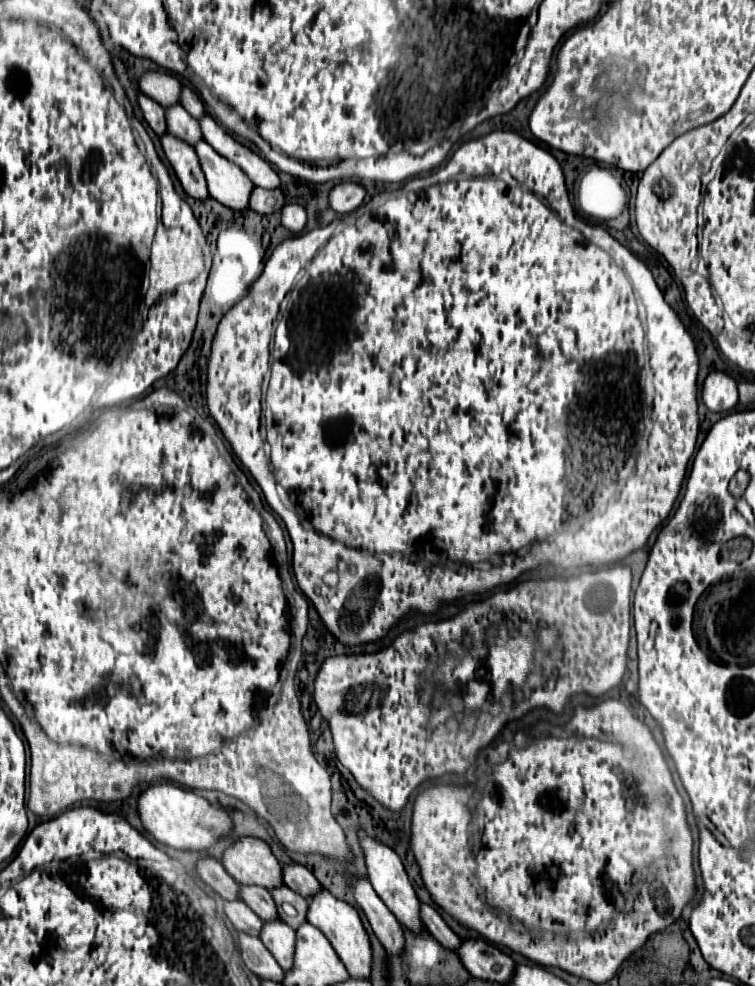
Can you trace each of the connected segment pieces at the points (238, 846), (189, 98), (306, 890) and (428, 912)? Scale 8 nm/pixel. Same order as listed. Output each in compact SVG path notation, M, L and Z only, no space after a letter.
M243 837L223 855L227 873L241 885L261 885L265 889L277 889L281 881L281 863L273 857L269 845L255 837Z
M183 89L183 93L181 93L181 105L195 117L195 119L199 119L199 117L203 117L205 115L205 105L203 105L203 101L197 97L197 93L193 93L191 89Z
M297 863L283 865L283 881L285 881L285 885L289 885L289 889L293 889L295 893L301 893L307 899L321 893L321 889L323 889L311 871Z
M421 905L421 917L425 921L425 927L429 929L429 933L441 943L441 947L449 949L449 951L457 951L461 947L461 937L457 937L441 919L441 915L429 907L429 905Z

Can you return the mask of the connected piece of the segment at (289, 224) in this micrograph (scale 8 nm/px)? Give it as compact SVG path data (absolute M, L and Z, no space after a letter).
M297 203L285 205L281 223L283 223L289 231L299 233L299 231L305 227L305 223L307 223L307 211L305 211L305 207L303 207L303 205L297 205Z

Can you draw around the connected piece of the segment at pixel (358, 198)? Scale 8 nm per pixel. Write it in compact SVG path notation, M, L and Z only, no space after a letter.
M345 181L333 187L329 195L329 203L337 213L351 213L365 199L365 187L353 181Z

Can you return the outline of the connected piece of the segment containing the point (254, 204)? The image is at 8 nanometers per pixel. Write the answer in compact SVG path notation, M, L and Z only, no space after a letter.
M255 187L253 193L251 193L251 201L249 201L249 207L261 215L269 215L269 213L275 213L275 211L281 211L283 205L285 205L285 199L283 199L283 191L281 189L275 189L275 191L265 191L261 187Z

